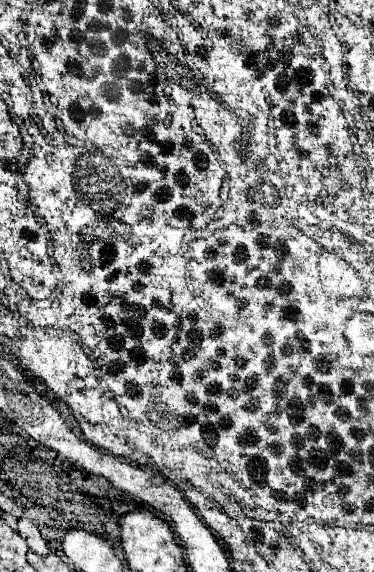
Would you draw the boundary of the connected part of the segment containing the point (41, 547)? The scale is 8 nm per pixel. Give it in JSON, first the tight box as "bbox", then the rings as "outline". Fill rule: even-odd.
{"bbox":[19,518,49,556],"outline":[[[19,518],[19,534],[21,534],[21,538],[25,538],[25,542],[27,542],[27,546],[35,552],[35,554],[41,554],[41,556],[47,556],[49,554],[49,546],[47,546],[47,542],[41,538],[41,534],[39,534],[39,528],[31,522],[31,520],[27,520],[27,518]]]}

